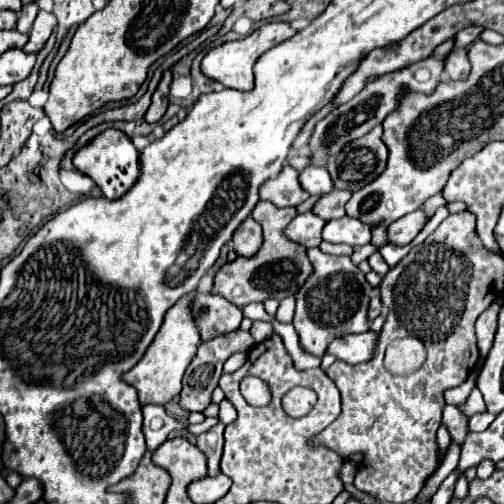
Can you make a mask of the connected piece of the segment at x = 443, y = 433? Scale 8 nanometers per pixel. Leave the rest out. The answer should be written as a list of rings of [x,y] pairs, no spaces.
[[[441,425],[437,431],[437,442],[440,448],[440,462],[441,462],[451,442],[450,434],[444,425]]]

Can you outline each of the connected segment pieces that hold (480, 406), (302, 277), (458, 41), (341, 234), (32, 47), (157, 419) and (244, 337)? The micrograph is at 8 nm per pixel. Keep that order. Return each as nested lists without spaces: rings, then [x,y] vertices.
[[[474,388],[474,390],[470,392],[470,396],[466,398],[466,402],[464,402],[464,404],[458,404],[458,410],[460,410],[466,418],[470,418],[470,416],[474,416],[474,414],[484,412],[484,400],[482,400],[480,390],[478,390],[478,388]]]
[[[258,202],[256,208],[252,210],[252,216],[262,226],[264,242],[260,250],[256,252],[256,256],[250,258],[238,256],[234,262],[224,264],[214,276],[214,286],[212,286],[212,294],[224,296],[228,302],[236,304],[238,308],[250,302],[264,302],[266,298],[282,300],[286,296],[294,296],[300,290],[300,286],[306,282],[306,278],[312,274],[312,266],[306,258],[306,248],[296,242],[290,242],[282,234],[288,222],[296,216],[296,208],[278,208],[272,202]]]
[[[470,26],[470,28],[464,28],[460,30],[456,36],[454,36],[454,48],[468,48],[474,40],[478,40],[478,34],[482,32],[480,26]]]
[[[350,216],[326,222],[322,232],[322,240],[332,244],[362,246],[362,244],[368,244],[370,238],[372,238],[372,224],[364,224],[362,220],[356,220]]]
[[[40,10],[36,20],[34,20],[34,26],[30,30],[30,38],[26,42],[26,46],[22,48],[24,52],[38,52],[42,50],[42,46],[46,44],[48,36],[52,34],[56,26],[56,16],[52,12],[46,12],[46,10]]]
[[[146,404],[146,406],[142,406],[142,412],[144,412],[144,428],[142,430],[146,436],[148,452],[154,452],[168,438],[170,432],[182,428],[180,420],[166,414],[164,406]]]
[[[242,330],[228,332],[228,334],[222,334],[222,336],[216,336],[208,342],[202,342],[198,346],[198,352],[192,358],[190,366],[186,368],[184,378],[182,378],[182,392],[180,392],[182,408],[186,408],[188,412],[202,412],[210,404],[212,392],[218,386],[218,378],[222,374],[222,364],[236,352],[248,352],[254,344],[256,344],[254,338],[248,332],[242,332]]]

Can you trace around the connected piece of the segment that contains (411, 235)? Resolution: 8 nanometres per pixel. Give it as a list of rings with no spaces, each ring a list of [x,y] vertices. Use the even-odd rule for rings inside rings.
[[[422,208],[396,220],[394,224],[388,226],[388,244],[394,244],[394,246],[410,244],[416,238],[416,234],[422,230],[424,222],[426,222],[426,216]]]

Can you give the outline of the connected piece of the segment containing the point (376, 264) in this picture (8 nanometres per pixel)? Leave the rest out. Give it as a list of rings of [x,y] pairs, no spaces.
[[[374,252],[370,258],[368,258],[368,262],[370,262],[370,266],[372,266],[372,270],[374,272],[378,272],[380,276],[384,276],[390,268],[388,268],[388,264],[384,262],[384,258],[380,256],[380,252]]]

